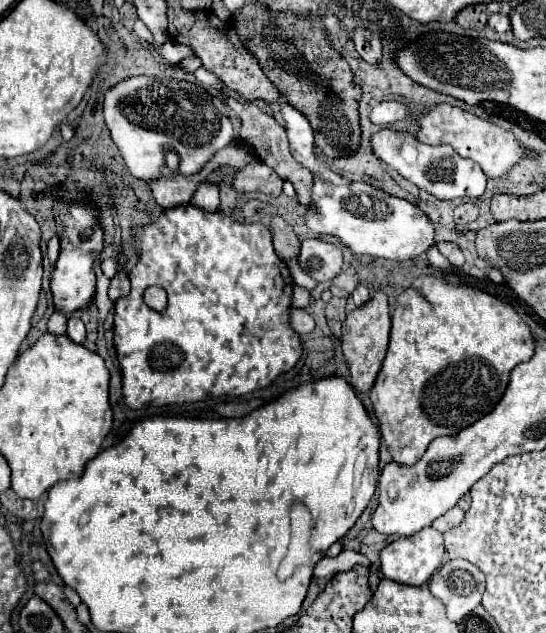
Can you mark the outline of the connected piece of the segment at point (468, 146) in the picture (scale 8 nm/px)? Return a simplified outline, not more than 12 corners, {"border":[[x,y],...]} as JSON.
{"border":[[453,105],[419,119],[417,137],[449,143],[487,177],[525,157],[509,133]]}

